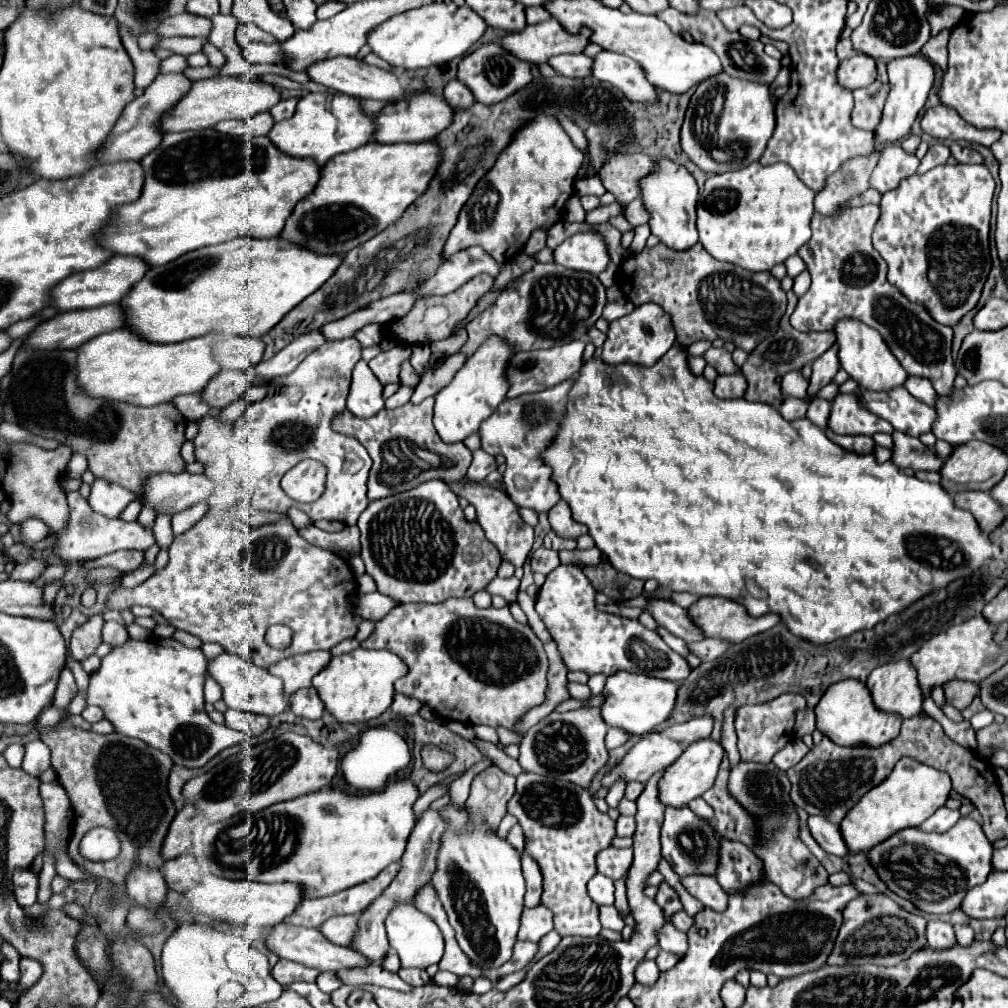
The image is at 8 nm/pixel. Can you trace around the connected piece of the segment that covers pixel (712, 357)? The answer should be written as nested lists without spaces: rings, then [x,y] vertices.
[[[710,348],[706,354],[704,354],[704,360],[716,368],[718,374],[736,374],[738,372],[738,366],[734,364],[732,356],[724,350],[724,348]]]

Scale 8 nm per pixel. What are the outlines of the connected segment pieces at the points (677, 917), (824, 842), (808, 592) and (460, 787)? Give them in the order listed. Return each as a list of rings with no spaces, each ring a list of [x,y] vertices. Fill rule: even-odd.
[[[682,910],[682,912],[676,912],[676,914],[672,916],[672,924],[674,924],[680,932],[688,932],[688,930],[694,926],[694,920]]]
[[[808,816],[808,828],[810,828],[810,834],[814,836],[814,840],[826,852],[836,854],[836,856],[846,856],[848,854],[848,848],[842,840],[838,824],[830,824],[822,816]]]
[[[674,346],[658,364],[650,368],[632,366],[632,364],[616,364],[608,366],[600,358],[590,358],[586,366],[580,370],[578,380],[570,392],[570,404],[566,418],[560,426],[554,444],[542,454],[548,466],[554,470],[554,480],[558,482],[560,496],[570,504],[572,518],[580,524],[588,526],[590,536],[596,546],[608,556],[610,564],[628,576],[634,578],[654,578],[662,588],[672,592],[690,592],[696,596],[722,596],[746,606],[750,616],[760,616],[764,612],[774,612],[780,620],[794,632],[794,636],[802,636],[802,640],[810,640],[812,644],[830,644],[838,638],[848,638],[854,632],[874,628],[882,620],[892,614],[902,612],[910,604],[922,600],[930,592],[942,590],[954,580],[968,578],[974,572],[982,570],[1000,548],[984,536],[976,518],[954,506],[950,494],[932,482],[922,482],[916,476],[906,476],[892,462],[876,462],[874,454],[856,454],[840,448],[832,440],[826,438],[824,430],[814,426],[808,418],[800,420],[784,420],[778,408],[762,402],[748,402],[744,398],[720,400],[714,396],[714,384],[704,380],[704,376],[694,376],[688,370],[686,348]],[[748,582],[758,584],[766,590],[768,598],[758,600],[750,596]]]
[[[488,759],[479,762],[473,769],[466,770],[462,776],[450,783],[450,801],[454,806],[464,806],[470,793],[470,784],[476,774],[486,769]]]

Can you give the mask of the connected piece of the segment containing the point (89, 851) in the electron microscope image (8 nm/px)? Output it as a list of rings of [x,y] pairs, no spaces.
[[[92,828],[80,842],[80,854],[86,860],[112,860],[120,852],[120,840],[110,828]]]

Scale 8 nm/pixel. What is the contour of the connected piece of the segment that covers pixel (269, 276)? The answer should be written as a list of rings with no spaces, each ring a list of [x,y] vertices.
[[[234,238],[230,242],[204,246],[188,252],[166,266],[156,266],[122,298],[122,308],[130,312],[130,328],[142,340],[154,344],[174,344],[206,334],[238,334],[260,338],[282,320],[298,302],[318,290],[338,268],[342,256],[314,254],[280,238]]]

